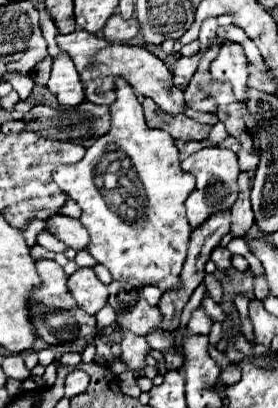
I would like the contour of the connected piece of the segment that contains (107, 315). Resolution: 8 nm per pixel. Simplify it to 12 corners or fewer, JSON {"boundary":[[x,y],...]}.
{"boundary":[[109,303],[95,315],[97,329],[117,325],[117,313]]}

